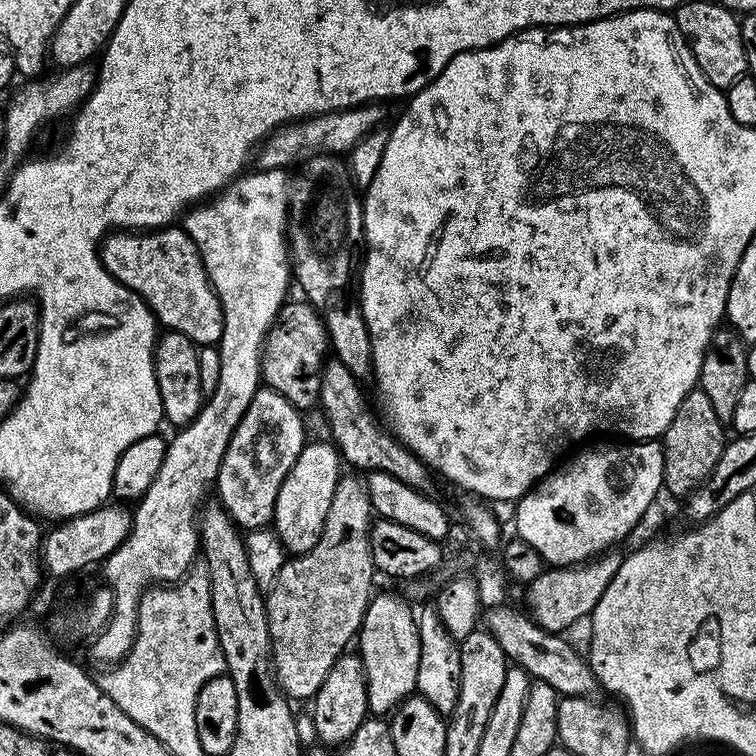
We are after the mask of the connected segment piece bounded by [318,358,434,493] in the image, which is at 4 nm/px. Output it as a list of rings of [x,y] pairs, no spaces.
[[[335,358],[329,359],[324,365],[324,381],[320,387],[319,407],[324,407],[324,416],[328,419],[328,428],[332,431],[330,440],[332,444],[339,449],[345,465],[353,464],[361,473],[381,472],[382,474],[390,474],[390,478],[398,478],[398,482],[406,482],[406,486],[410,486],[419,492],[431,493],[432,479],[434,474],[427,464],[424,464],[416,457],[416,453],[410,451],[405,444],[401,444],[391,431],[381,421],[372,414],[371,410],[364,405],[364,392],[361,381],[354,378],[354,374],[350,374],[350,370],[346,370],[346,366],[342,366],[342,362],[338,362]]]

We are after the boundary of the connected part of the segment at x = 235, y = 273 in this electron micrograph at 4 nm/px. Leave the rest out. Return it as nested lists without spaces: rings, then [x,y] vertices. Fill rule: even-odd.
[[[285,169],[252,170],[247,174],[241,175],[232,181],[223,192],[217,192],[215,196],[195,205],[191,210],[184,213],[182,217],[182,227],[185,232],[190,234],[190,238],[198,246],[200,257],[204,263],[204,269],[208,275],[208,280],[212,283],[212,289],[218,294],[220,305],[224,311],[224,329],[222,330],[222,338],[219,342],[220,357],[222,358],[222,370],[218,374],[218,386],[214,386],[214,390],[207,397],[206,403],[201,408],[200,413],[179,429],[180,432],[176,437],[168,440],[168,449],[166,450],[166,458],[162,458],[162,470],[158,470],[158,475],[154,478],[154,483],[150,485],[150,490],[146,490],[146,494],[141,496],[132,512],[132,528],[128,531],[128,537],[122,542],[122,546],[118,546],[118,550],[114,550],[114,554],[110,554],[102,562],[104,568],[104,576],[107,587],[112,593],[112,615],[108,617],[108,623],[100,629],[96,640],[92,644],[92,656],[98,663],[104,664],[100,666],[111,666],[120,663],[125,654],[130,650],[130,646],[136,637],[136,627],[138,626],[138,606],[140,598],[153,586],[167,586],[176,583],[178,580],[184,579],[188,575],[190,569],[197,563],[198,549],[200,547],[200,533],[198,531],[198,513],[205,503],[204,495],[210,492],[210,489],[216,483],[216,475],[220,473],[222,466],[222,458],[226,454],[226,450],[230,446],[230,438],[245,423],[248,407],[250,402],[254,402],[254,394],[262,386],[262,377],[260,375],[260,359],[262,358],[262,350],[264,349],[264,339],[270,330],[270,326],[275,322],[276,316],[280,313],[280,308],[289,299],[288,296],[288,280],[290,284],[290,249],[288,246],[288,214],[290,211],[290,195],[288,196],[288,175]]]

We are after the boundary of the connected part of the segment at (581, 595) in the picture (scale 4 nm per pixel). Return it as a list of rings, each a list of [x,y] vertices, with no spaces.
[[[609,550],[583,564],[575,566],[548,566],[545,567],[534,582],[526,585],[528,592],[527,611],[538,626],[547,632],[567,633],[567,628],[575,626],[579,620],[587,621],[592,615],[594,606],[606,594],[606,586],[614,582],[614,574],[618,574],[622,556],[616,550]]]

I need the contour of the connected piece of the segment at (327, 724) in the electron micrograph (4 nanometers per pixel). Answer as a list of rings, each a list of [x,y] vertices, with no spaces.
[[[345,654],[330,666],[330,674],[322,678],[322,686],[318,686],[316,695],[310,701],[312,707],[312,728],[321,745],[336,750],[348,743],[354,734],[358,734],[358,726],[369,719],[368,683],[364,659],[358,654]]]

